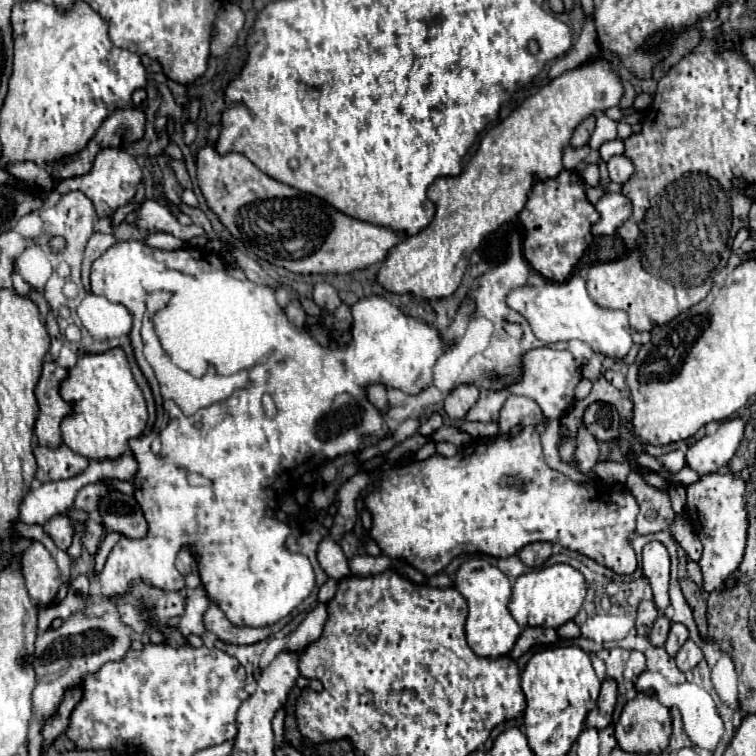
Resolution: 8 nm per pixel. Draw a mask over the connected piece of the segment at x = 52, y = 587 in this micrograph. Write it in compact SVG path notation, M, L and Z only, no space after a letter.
M32 540L30 546L22 552L22 574L28 588L28 594L42 606L46 606L58 592L62 580L56 560L44 548L42 542Z

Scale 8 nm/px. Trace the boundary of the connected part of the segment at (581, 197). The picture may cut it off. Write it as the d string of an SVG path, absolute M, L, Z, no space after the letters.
M562 170L556 178L534 184L528 202L518 218L526 228L524 258L532 269L552 282L565 282L572 274L584 248L592 242L590 226L598 222L598 212L586 200L584 184L576 178L576 172Z

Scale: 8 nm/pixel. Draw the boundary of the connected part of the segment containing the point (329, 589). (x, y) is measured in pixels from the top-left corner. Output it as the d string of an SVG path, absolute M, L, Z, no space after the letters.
M328 578L328 582L320 588L320 594L318 594L318 600L320 602L328 602L334 594L336 594L336 588L338 588L338 580L334 580L334 578Z

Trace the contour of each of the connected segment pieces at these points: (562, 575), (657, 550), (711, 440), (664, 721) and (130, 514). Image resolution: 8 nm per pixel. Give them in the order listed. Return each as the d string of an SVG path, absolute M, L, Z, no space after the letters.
M554 564L518 576L516 584L512 586L512 598L508 608L520 626L558 628L578 614L584 596L586 596L584 576L570 564Z
M650 542L642 552L642 568L644 578L648 580L654 592L654 604L658 610L670 606L668 598L668 578L670 578L670 558L666 548L660 542Z
M744 418L724 420L714 434L704 436L702 440L688 448L686 464L698 474L712 474L718 468L724 468L734 456L744 436L744 428L746 428Z
M638 694L630 700L616 726L618 746L626 752L662 752L672 734L670 712L654 696Z
M108 490L98 504L98 512L108 532L118 532L126 538L144 538L148 532L148 524L134 496Z

